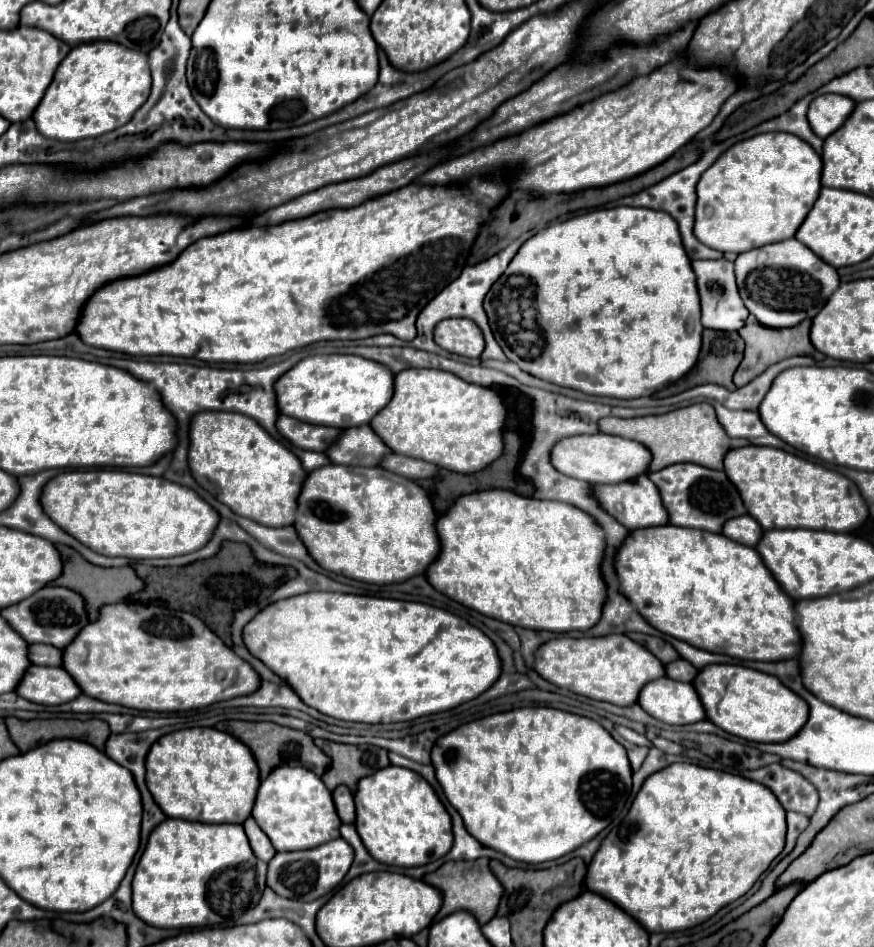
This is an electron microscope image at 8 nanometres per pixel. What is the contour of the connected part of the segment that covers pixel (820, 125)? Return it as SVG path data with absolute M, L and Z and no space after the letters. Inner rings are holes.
M824 94L810 102L808 110L808 122L816 136L822 140L828 138L832 132L836 132L846 118L852 114L854 102L840 94Z

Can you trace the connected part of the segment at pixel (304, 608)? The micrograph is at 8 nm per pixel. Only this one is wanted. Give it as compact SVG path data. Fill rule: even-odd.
M306 592L298 596L290 596L278 602L268 604L262 608L242 630L242 640L252 656L256 656L260 662L264 662L276 676L286 680L292 690L300 696L300 700L318 712L348 720L348 722L366 722L366 724L378 724L378 722L402 722L402 720L414 720L420 716L436 714L442 710L456 708L476 696L480 696L484 690L488 690L500 676L500 658L496 652L496 646L492 640L480 632L478 628L470 626L460 616L454 616L442 608L434 608L430 604L422 602L404 602L404 600L390 600L390 598L376 598L376 596L358 596L358 594L342 594L342 592Z

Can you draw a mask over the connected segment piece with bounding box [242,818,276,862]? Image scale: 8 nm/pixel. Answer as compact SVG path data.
M246 818L246 822L242 826L244 826L244 832L250 840L250 846L252 846L252 852L256 854L256 858L268 862L272 858L272 854L276 854L276 850L272 846L272 842L268 840L268 836L258 828L254 818Z

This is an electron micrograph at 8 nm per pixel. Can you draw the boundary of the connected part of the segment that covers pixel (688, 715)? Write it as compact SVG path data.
M662 676L662 678L656 678L648 684L644 684L638 694L638 704L642 706L644 712L648 712L650 716L654 716L656 720L662 720L666 724L694 724L694 722L700 722L706 718L702 702L700 702L698 694L694 692L692 684L676 682L676 680L670 680L668 676Z

